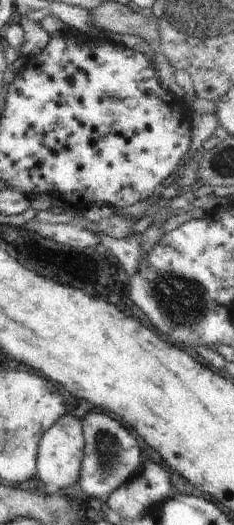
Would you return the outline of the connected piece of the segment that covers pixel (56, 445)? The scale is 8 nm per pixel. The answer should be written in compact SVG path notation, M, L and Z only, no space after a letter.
M64 414L49 430L45 431L36 458L36 479L40 485L54 486L63 491L78 483L85 448L82 428L82 421L79 418Z

